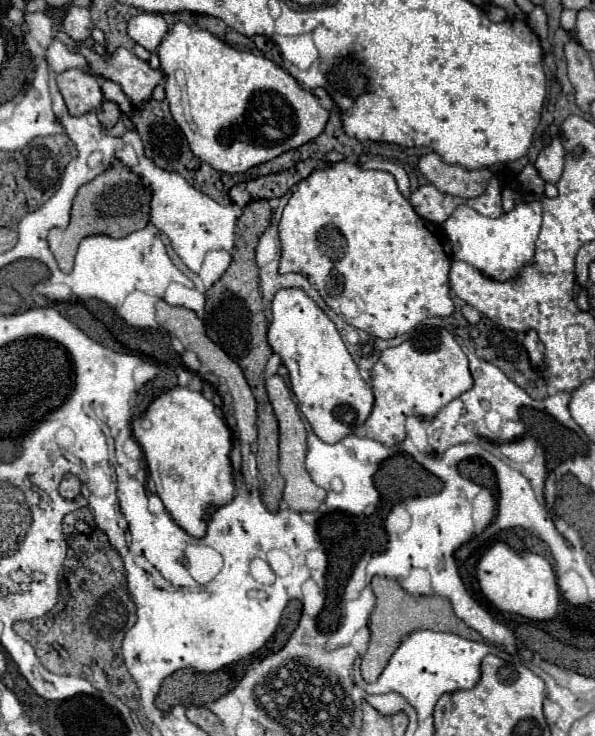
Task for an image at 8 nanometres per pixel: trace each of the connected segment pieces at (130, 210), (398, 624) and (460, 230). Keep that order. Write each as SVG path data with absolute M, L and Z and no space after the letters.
M116 158L108 170L104 170L100 176L96 176L92 182L84 184L78 190L72 206L70 224L66 228L52 228L52 232L48 234L50 250L60 270L62 272L72 270L78 244L82 242L82 238L90 234L108 234L112 238L124 238L130 232L142 230L150 222L150 200L152 200L152 190L148 186L142 188L142 178Z
M374 576L372 578L372 590L376 594L376 608L370 616L370 646L362 658L362 676L366 682L376 682L380 672L384 670L384 664L392 658L392 652L396 652L398 640L404 640L408 632L416 632L416 628L436 628L436 632L456 632L468 640L482 640L482 636L472 630L468 624L464 624L452 610L450 602L442 596L410 596L398 580Z
M518 194L516 208L502 218L486 218L470 206L462 204L452 212L452 216L442 224L442 228L450 238L452 254L456 260L464 260L476 266L480 272L494 280L510 280L520 272L526 262L532 260L534 242L538 238L542 222L544 211L542 215L540 198L532 194Z

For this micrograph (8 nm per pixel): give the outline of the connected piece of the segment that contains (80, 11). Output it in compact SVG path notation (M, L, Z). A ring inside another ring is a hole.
M70 6L66 12L66 18L62 22L62 30L76 42L84 42L90 38L92 32L92 18L88 8Z

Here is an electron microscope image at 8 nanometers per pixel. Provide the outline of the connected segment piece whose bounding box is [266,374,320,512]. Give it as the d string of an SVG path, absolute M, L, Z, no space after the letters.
M278 374L266 378L266 390L268 398L272 402L274 414L280 422L280 474L286 480L284 488L284 502L290 506L294 512L314 512L320 506L320 486L316 486L304 466L306 462L306 452L308 452L308 432L304 428L304 422L300 420L298 408L292 400L292 392L286 384L286 380Z

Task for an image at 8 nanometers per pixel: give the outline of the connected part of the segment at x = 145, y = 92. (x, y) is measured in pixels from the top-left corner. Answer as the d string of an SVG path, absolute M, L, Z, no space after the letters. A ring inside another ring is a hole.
M76 46L72 52L82 54L88 62L88 68L94 76L102 76L122 86L122 92L130 98L132 104L150 100L154 86L162 80L160 70L152 70L148 62L142 62L134 52L126 48L116 48L112 54L96 54L94 48Z

